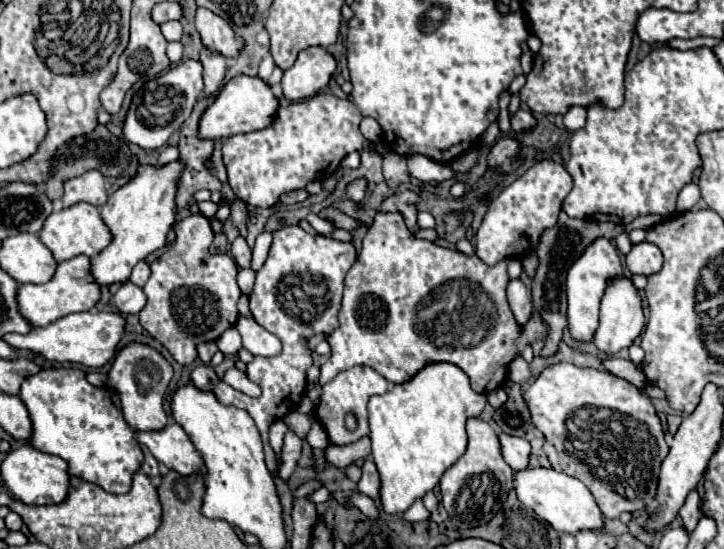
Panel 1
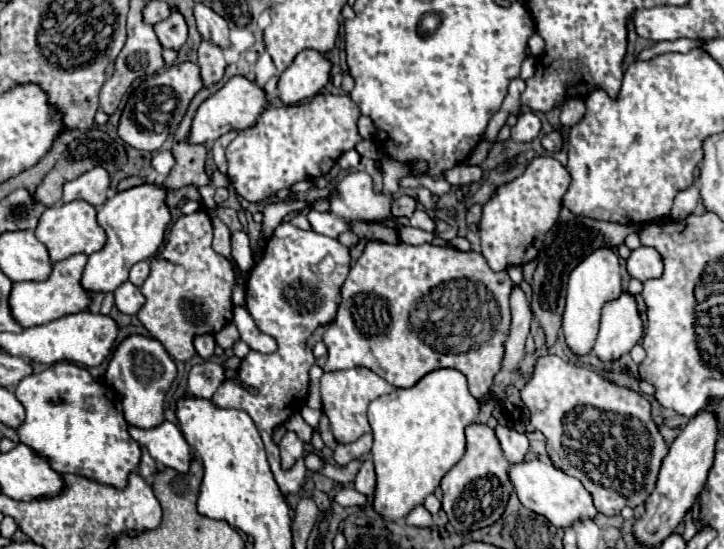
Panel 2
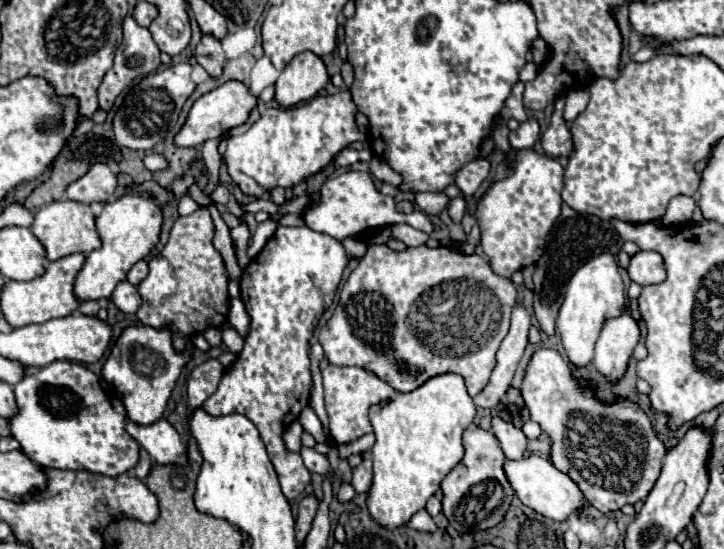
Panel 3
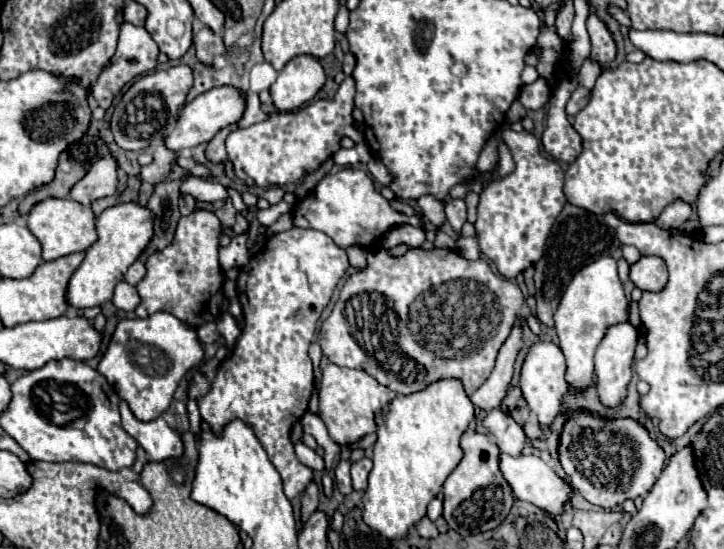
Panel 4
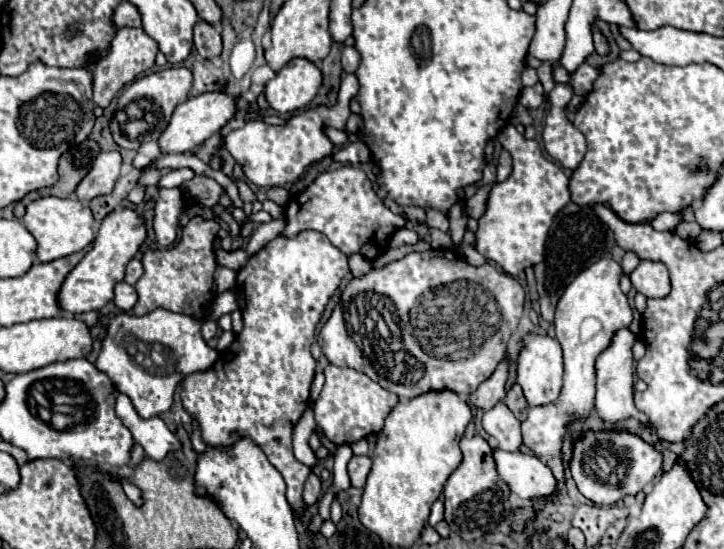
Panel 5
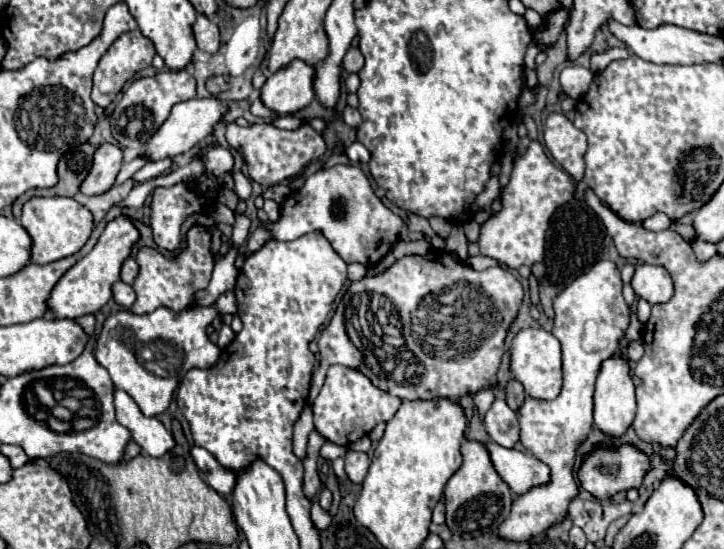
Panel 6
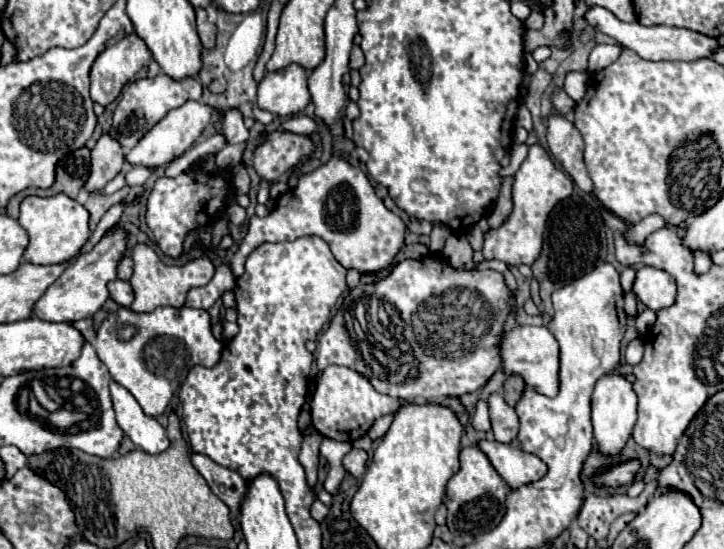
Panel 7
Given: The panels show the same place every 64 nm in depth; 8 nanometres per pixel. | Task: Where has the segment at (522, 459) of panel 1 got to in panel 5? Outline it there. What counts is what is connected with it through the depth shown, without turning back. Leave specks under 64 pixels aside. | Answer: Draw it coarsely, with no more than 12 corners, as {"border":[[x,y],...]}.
{"border":[[504,402],[484,412],[482,426],[498,448],[516,452],[520,420]]}

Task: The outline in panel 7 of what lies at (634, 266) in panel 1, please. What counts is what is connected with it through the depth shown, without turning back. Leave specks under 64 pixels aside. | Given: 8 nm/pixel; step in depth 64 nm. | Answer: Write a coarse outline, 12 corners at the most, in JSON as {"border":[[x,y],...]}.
{"border":[[644,266],[634,294],[658,312],[674,304],[676,282],[668,272]]}

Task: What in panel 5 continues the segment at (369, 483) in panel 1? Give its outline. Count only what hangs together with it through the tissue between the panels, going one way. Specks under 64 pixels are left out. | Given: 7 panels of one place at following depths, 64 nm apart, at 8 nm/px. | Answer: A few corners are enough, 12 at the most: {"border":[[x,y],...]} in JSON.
{"border":[[352,456],[348,476],[354,488],[366,484],[372,460]]}

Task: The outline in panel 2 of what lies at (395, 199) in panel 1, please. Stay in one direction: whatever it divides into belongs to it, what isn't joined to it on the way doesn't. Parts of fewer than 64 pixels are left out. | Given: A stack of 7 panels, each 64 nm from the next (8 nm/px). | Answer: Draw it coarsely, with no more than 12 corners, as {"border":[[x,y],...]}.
{"border":[[410,196],[394,200],[396,216],[412,216],[416,200]]}

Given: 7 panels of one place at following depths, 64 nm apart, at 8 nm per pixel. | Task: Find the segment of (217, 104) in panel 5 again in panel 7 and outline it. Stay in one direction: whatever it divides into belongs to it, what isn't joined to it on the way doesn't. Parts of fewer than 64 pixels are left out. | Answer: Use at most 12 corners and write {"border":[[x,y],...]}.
{"border":[[186,102],[126,154],[132,166],[166,166],[202,134],[214,108]]}

